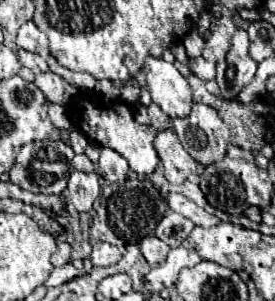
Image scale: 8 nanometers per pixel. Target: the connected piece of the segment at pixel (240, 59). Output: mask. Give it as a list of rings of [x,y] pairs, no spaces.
[[[238,29],[232,39],[232,47],[226,55],[226,87],[222,93],[226,99],[234,99],[238,91],[242,91],[256,75],[258,63],[248,55],[248,47],[248,33],[244,29]]]

